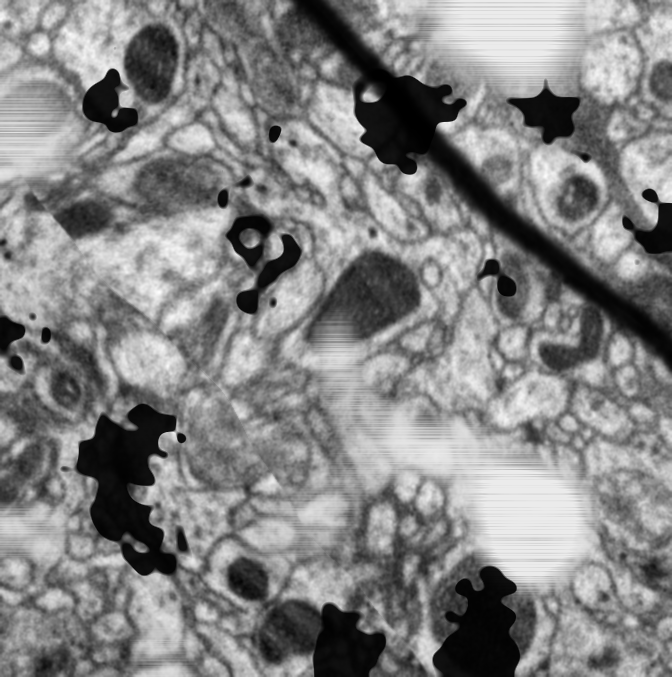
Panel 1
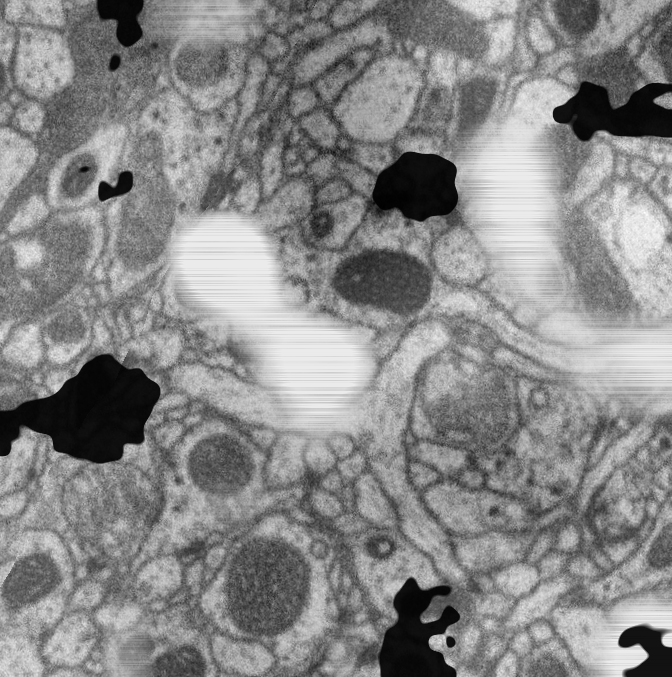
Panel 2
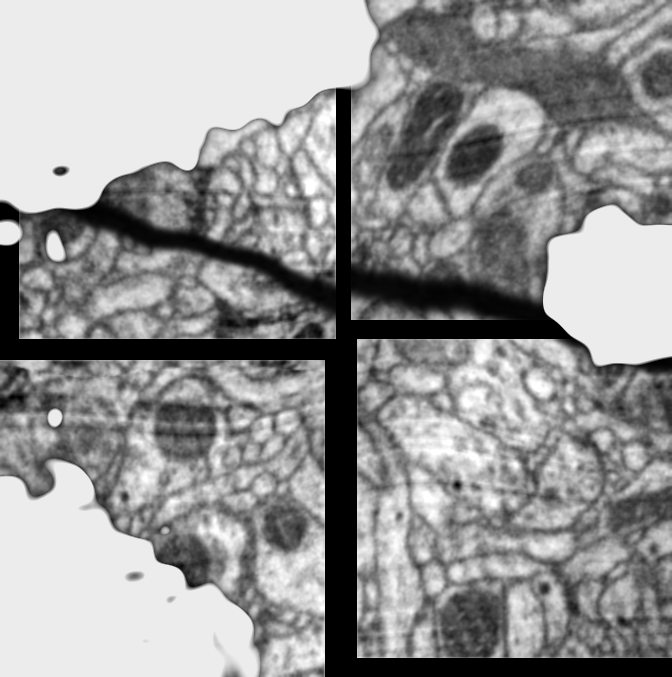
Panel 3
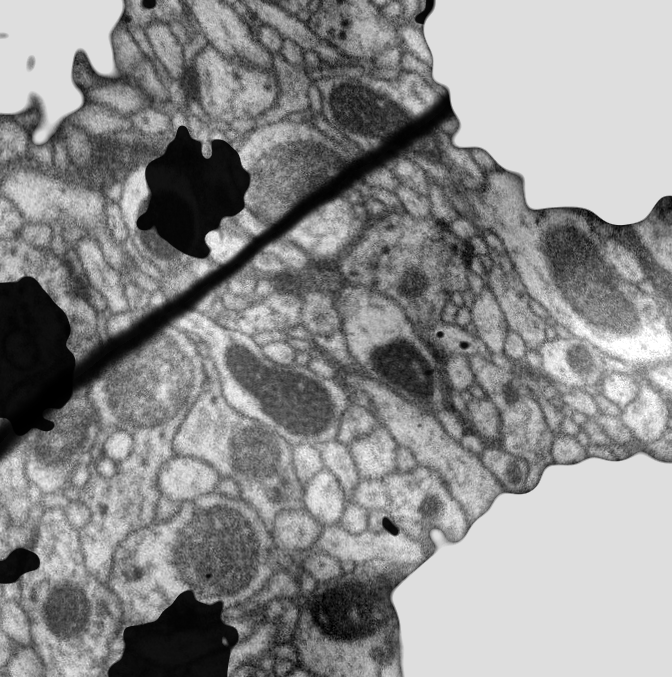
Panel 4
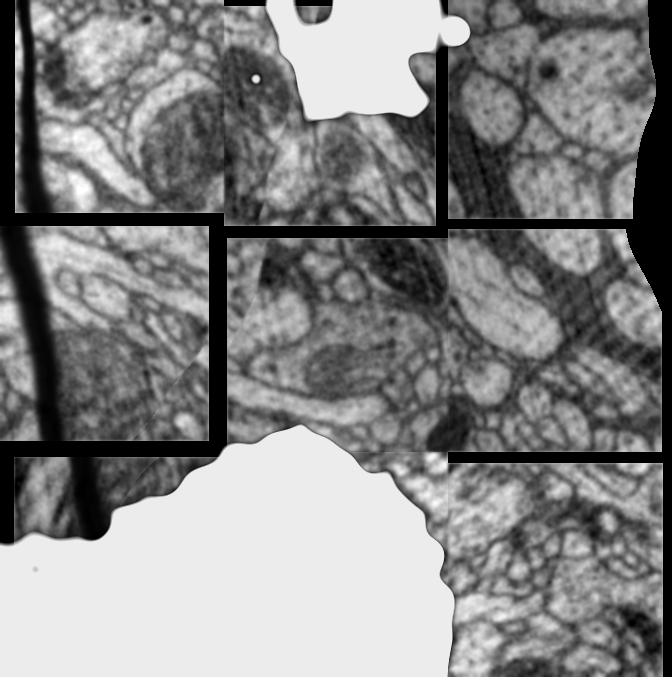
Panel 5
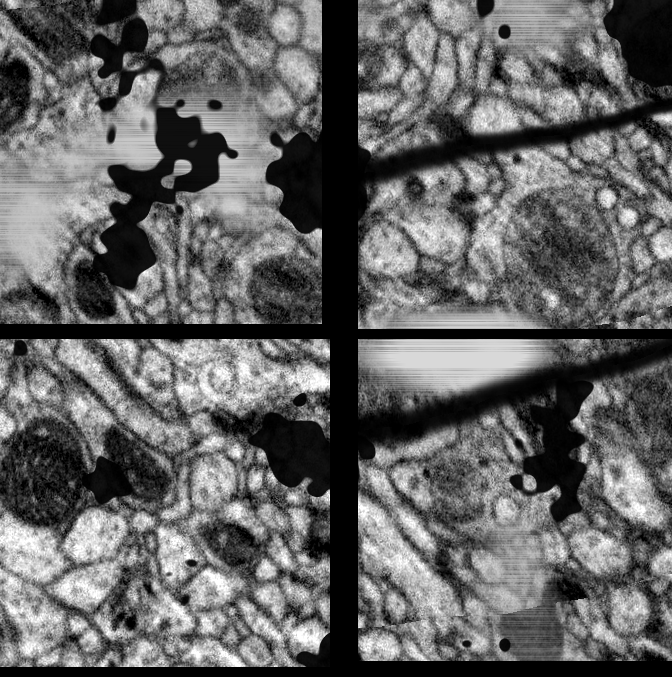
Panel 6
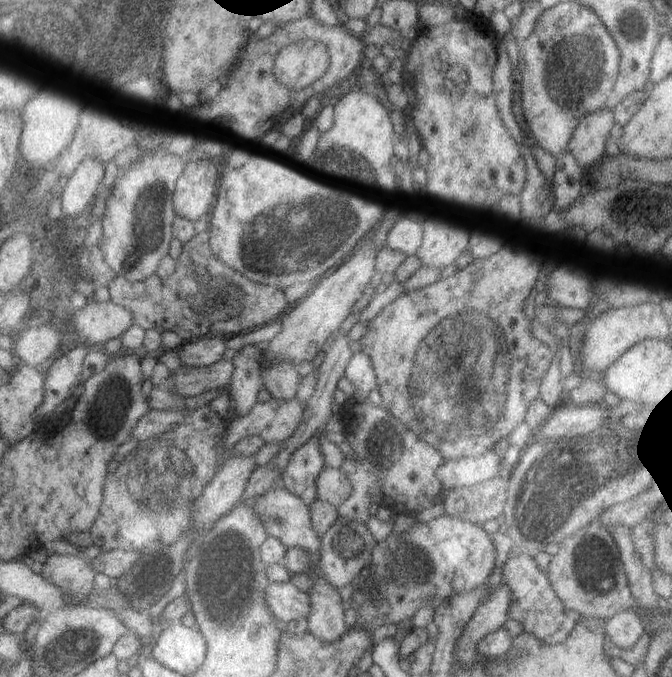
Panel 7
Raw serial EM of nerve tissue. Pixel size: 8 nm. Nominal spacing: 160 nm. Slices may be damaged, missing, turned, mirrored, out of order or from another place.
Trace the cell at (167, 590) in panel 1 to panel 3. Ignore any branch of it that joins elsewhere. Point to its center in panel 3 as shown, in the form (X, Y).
(525, 628)

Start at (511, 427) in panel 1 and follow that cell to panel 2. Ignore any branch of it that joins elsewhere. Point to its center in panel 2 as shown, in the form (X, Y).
(377, 421)

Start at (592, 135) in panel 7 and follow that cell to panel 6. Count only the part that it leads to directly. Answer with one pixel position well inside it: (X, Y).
(451, 15)

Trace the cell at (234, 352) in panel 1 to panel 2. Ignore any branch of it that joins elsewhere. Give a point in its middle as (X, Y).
(505, 290)

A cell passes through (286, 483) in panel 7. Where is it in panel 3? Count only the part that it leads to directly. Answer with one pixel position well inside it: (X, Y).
(181, 432)

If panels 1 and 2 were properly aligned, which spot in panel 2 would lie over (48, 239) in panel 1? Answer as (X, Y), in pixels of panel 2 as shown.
(611, 241)

